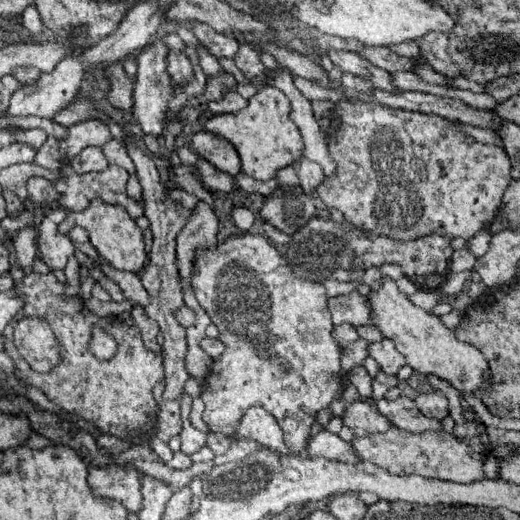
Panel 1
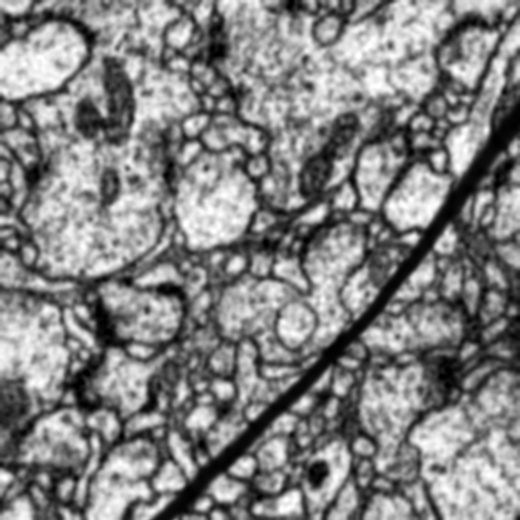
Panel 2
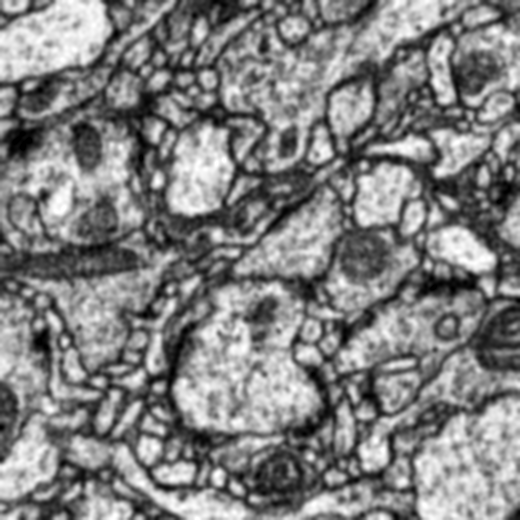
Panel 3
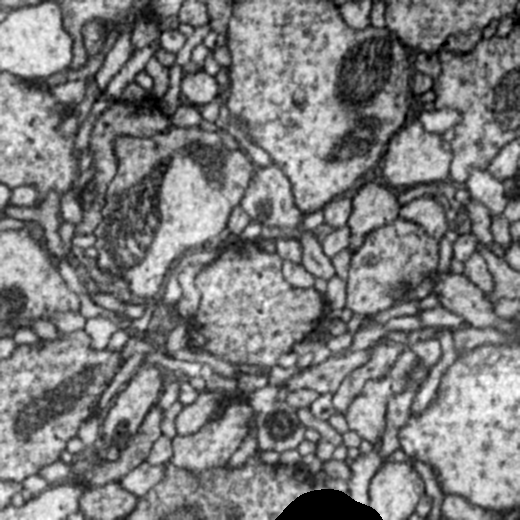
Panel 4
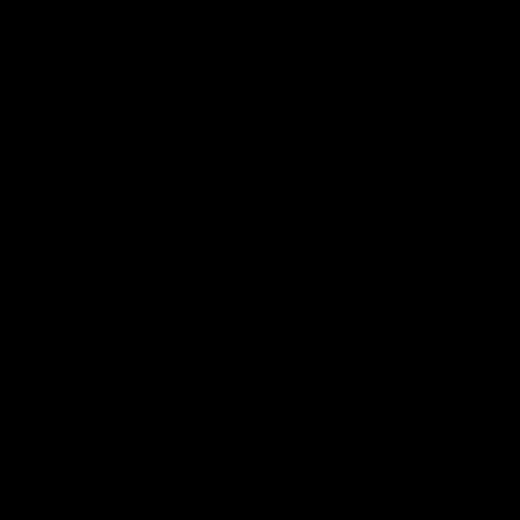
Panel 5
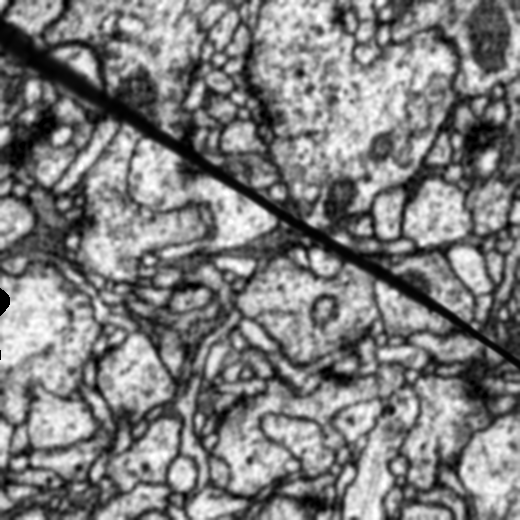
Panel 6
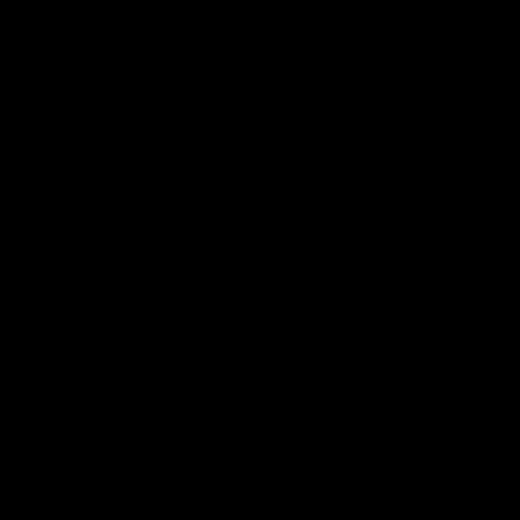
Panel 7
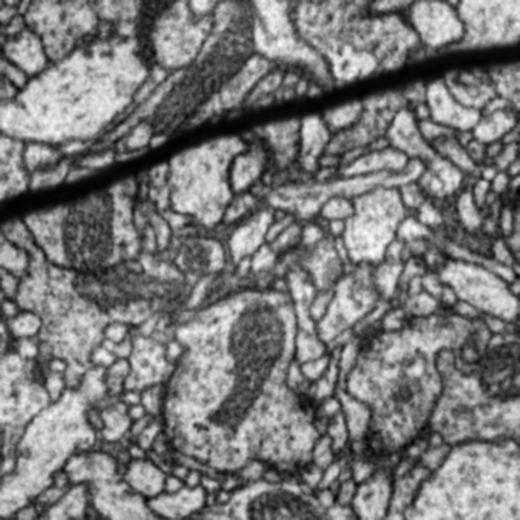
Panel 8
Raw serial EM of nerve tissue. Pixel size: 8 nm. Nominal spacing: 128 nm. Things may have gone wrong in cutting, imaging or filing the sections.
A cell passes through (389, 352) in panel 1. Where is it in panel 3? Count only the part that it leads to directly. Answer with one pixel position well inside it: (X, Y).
(102, 422)

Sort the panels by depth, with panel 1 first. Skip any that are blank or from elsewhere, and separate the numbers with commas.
1, 8, 3, 2, 6, 4

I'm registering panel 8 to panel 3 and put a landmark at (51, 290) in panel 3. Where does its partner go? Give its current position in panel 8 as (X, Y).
(42, 308)

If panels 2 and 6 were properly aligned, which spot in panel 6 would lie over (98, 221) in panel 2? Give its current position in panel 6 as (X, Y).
(140, 203)

